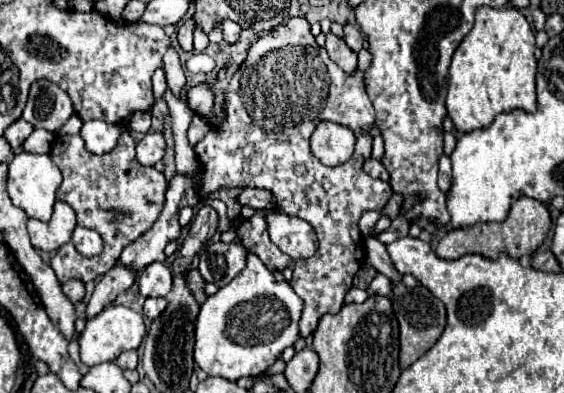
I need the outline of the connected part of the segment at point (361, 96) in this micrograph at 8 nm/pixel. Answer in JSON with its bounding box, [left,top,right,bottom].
[118,18,394,338]

